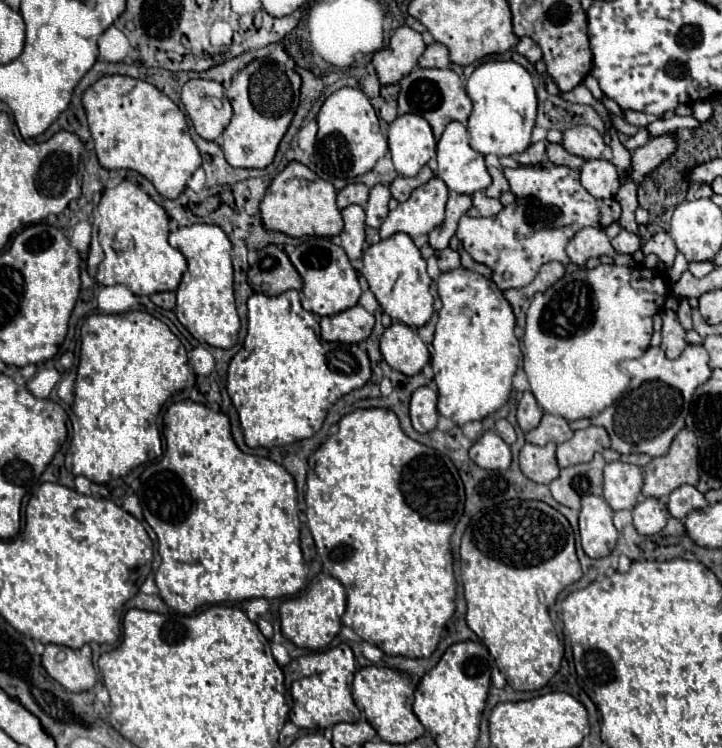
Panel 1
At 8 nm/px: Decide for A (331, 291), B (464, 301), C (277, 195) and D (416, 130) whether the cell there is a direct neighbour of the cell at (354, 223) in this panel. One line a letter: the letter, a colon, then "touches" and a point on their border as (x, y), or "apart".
A: touches (344, 251)
B: apart
C: touches (343, 222)
D: apart

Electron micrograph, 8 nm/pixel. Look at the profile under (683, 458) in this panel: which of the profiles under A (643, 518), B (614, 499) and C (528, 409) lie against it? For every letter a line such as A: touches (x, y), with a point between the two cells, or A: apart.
A: touches (652, 497)
B: touches (643, 483)
C: apart

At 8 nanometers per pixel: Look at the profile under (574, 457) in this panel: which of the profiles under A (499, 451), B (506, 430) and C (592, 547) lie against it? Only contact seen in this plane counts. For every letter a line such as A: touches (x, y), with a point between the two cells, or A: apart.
A: apart
B: apart
C: apart

